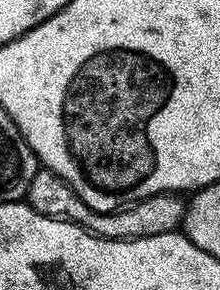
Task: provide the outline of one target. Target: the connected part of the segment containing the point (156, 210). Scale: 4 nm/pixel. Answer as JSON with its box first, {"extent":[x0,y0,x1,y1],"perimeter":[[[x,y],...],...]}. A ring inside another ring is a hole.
{"extent":[25,167,186,240],"perimeter":[[[39,167],[36,178],[32,178],[32,186],[28,186],[26,191],[25,203],[29,204],[32,210],[48,218],[78,224],[82,228],[87,228],[92,235],[105,240],[135,240],[136,238],[152,238],[156,234],[177,232],[182,223],[182,215],[186,212],[183,197],[178,194],[144,198],[137,204],[119,208],[116,212],[97,212],[87,206],[84,198],[80,198],[80,194],[76,194],[76,190],[72,190],[72,186],[64,182],[64,178],[52,174],[52,170],[43,167]]]}

